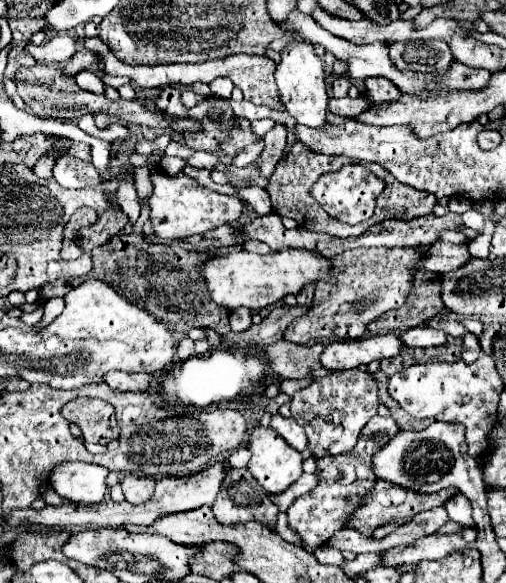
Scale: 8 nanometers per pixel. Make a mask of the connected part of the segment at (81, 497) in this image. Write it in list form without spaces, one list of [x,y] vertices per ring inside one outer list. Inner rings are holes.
[[[62,462],[52,468],[48,482],[58,496],[76,504],[102,502],[110,470],[88,462]]]

